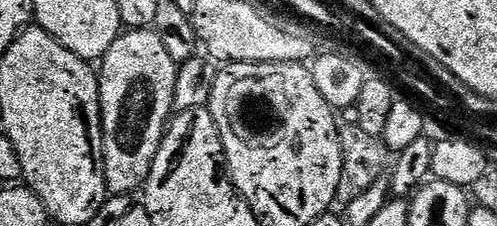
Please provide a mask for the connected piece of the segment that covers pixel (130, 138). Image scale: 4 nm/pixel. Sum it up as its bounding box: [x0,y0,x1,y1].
[98,28,176,196]

